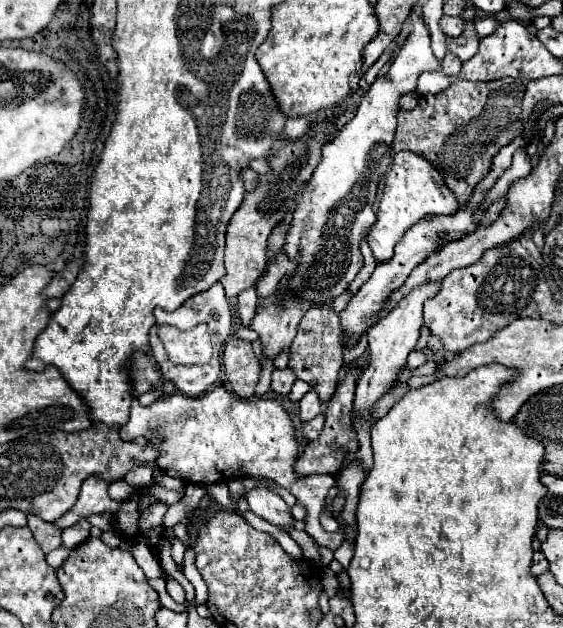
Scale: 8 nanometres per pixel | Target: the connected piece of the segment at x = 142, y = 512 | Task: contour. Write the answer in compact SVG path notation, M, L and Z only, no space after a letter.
M146 487L136 489L116 513L112 513L114 531L128 543L144 541L152 553L160 553L164 513L168 505L152 497Z

